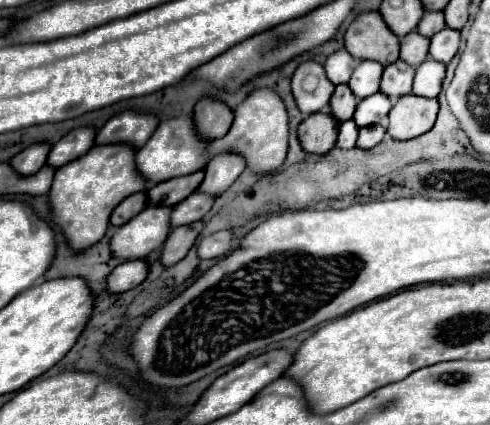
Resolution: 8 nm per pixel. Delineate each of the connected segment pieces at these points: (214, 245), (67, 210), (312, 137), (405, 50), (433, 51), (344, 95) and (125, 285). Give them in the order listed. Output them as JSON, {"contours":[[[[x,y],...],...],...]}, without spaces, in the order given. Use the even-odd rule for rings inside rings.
{"contours":[[[[220,230],[212,236],[206,236],[198,244],[198,256],[200,258],[224,258],[232,252],[232,230]]],[[[96,144],[84,156],[60,166],[50,188],[54,220],[70,240],[72,250],[98,242],[110,222],[112,210],[130,194],[148,190],[148,180],[136,170],[136,148],[130,144]]],[[[314,112],[298,126],[298,138],[306,152],[326,154],[334,148],[338,138],[338,120],[332,114]]],[[[412,30],[404,38],[400,38],[400,58],[412,66],[418,66],[428,58],[428,38]]],[[[442,28],[430,38],[430,56],[438,62],[448,64],[460,46],[460,32],[454,28]]],[[[338,84],[334,94],[332,94],[332,100],[330,100],[330,106],[332,106],[332,114],[344,122],[344,120],[350,120],[356,106],[358,106],[358,98],[352,94],[350,86],[348,84]]],[[[126,260],[124,264],[116,266],[112,274],[108,276],[108,290],[110,292],[126,292],[136,288],[140,282],[144,282],[148,276],[148,262],[138,260]]]]}

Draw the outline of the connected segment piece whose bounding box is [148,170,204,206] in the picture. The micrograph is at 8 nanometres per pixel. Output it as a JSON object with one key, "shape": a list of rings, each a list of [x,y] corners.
{"shape":[[[204,170],[160,182],[148,190],[148,202],[176,206],[178,202],[188,198],[192,192],[196,192],[198,186],[202,184],[202,180],[204,180]]]}

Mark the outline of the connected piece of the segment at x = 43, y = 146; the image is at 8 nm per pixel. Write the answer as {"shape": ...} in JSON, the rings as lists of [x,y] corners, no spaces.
{"shape":[[[38,142],[24,148],[20,154],[16,154],[10,160],[10,164],[12,168],[16,168],[16,172],[24,172],[24,176],[30,176],[32,172],[38,172],[46,164],[48,152],[50,152],[50,146],[46,142]]]}

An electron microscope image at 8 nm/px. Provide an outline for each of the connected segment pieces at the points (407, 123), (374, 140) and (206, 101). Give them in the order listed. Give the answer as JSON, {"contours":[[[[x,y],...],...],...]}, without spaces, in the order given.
{"contours":[[[[416,94],[400,96],[388,114],[388,134],[396,140],[416,138],[434,126],[436,114],[436,98],[420,98]]],[[[372,124],[372,126],[364,126],[360,128],[360,136],[358,136],[358,146],[360,148],[372,148],[376,146],[386,134],[386,128],[380,126],[380,124]]],[[[210,96],[198,100],[194,108],[194,116],[196,116],[198,132],[208,140],[216,140],[224,136],[234,122],[234,112],[224,102],[214,100]]]]}

